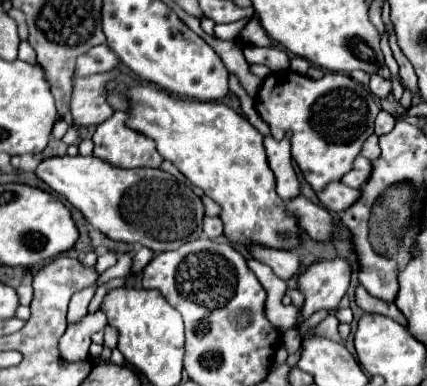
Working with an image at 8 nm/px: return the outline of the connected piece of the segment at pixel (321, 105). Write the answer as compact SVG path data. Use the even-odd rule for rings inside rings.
M288 69L270 73L254 101L274 139L284 139L286 133L292 133L292 159L314 191L324 189L324 185L352 169L362 143L374 133L374 117L380 111L370 89L348 75L326 73L322 79L310 79Z

